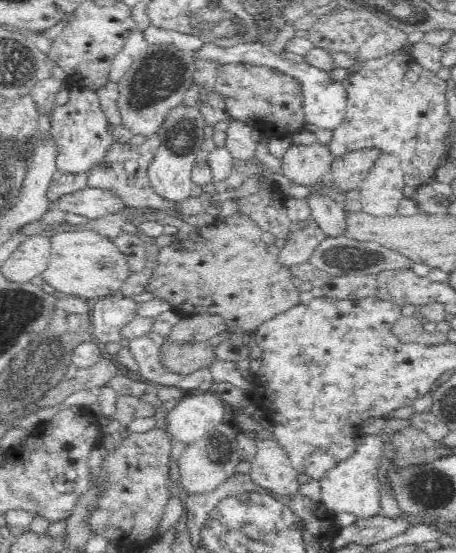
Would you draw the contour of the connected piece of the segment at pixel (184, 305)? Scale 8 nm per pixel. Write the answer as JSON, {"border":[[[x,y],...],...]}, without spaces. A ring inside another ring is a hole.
{"border":[[[231,215],[231,217],[215,218],[215,221],[210,221],[208,224],[203,224],[202,226],[195,226],[193,233],[189,231],[189,228],[185,226],[183,231],[179,231],[174,235],[171,235],[171,243],[165,245],[162,249],[159,250],[157,267],[151,275],[149,275],[149,280],[145,291],[151,293],[153,297],[157,299],[162,299],[165,303],[168,303],[172,311],[175,311],[177,314],[183,315],[192,315],[192,314],[209,314],[209,315],[220,315],[223,318],[224,326],[228,332],[236,332],[241,334],[254,333],[256,329],[264,322],[270,319],[273,319],[278,313],[297,305],[299,300],[300,291],[297,289],[297,286],[294,285],[292,280],[290,268],[286,268],[283,264],[278,262],[278,255],[280,253],[279,247],[274,244],[265,243],[262,240],[263,229],[253,218],[245,215]],[[180,233],[187,233],[187,239],[181,239],[179,237]]]}

